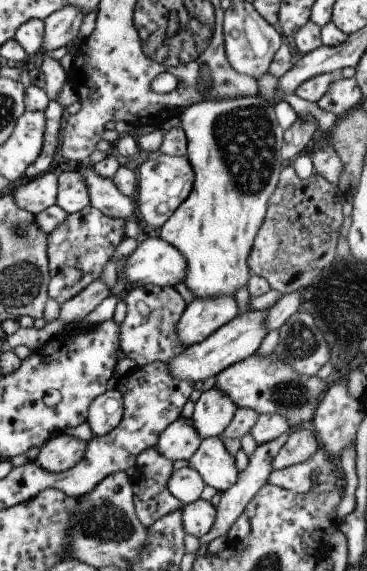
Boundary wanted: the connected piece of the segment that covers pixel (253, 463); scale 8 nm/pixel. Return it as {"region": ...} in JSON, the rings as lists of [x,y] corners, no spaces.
{"region":[[[284,432],[284,434],[280,434],[274,440],[270,440],[269,442],[264,442],[264,444],[258,444],[256,448],[248,454],[248,462],[246,467],[237,474],[236,482],[234,482],[233,486],[230,486],[224,493],[220,496],[220,501],[215,506],[215,520],[210,528],[209,532],[206,532],[202,538],[198,539],[199,544],[208,545],[214,538],[218,536],[226,536],[228,529],[234,523],[234,521],[243,513],[246,504],[252,499],[252,496],[262,488],[262,486],[268,483],[268,476],[270,472],[272,472],[271,460],[274,459],[278,450],[282,447],[282,444],[286,442],[286,438],[288,438],[288,432]]]}

